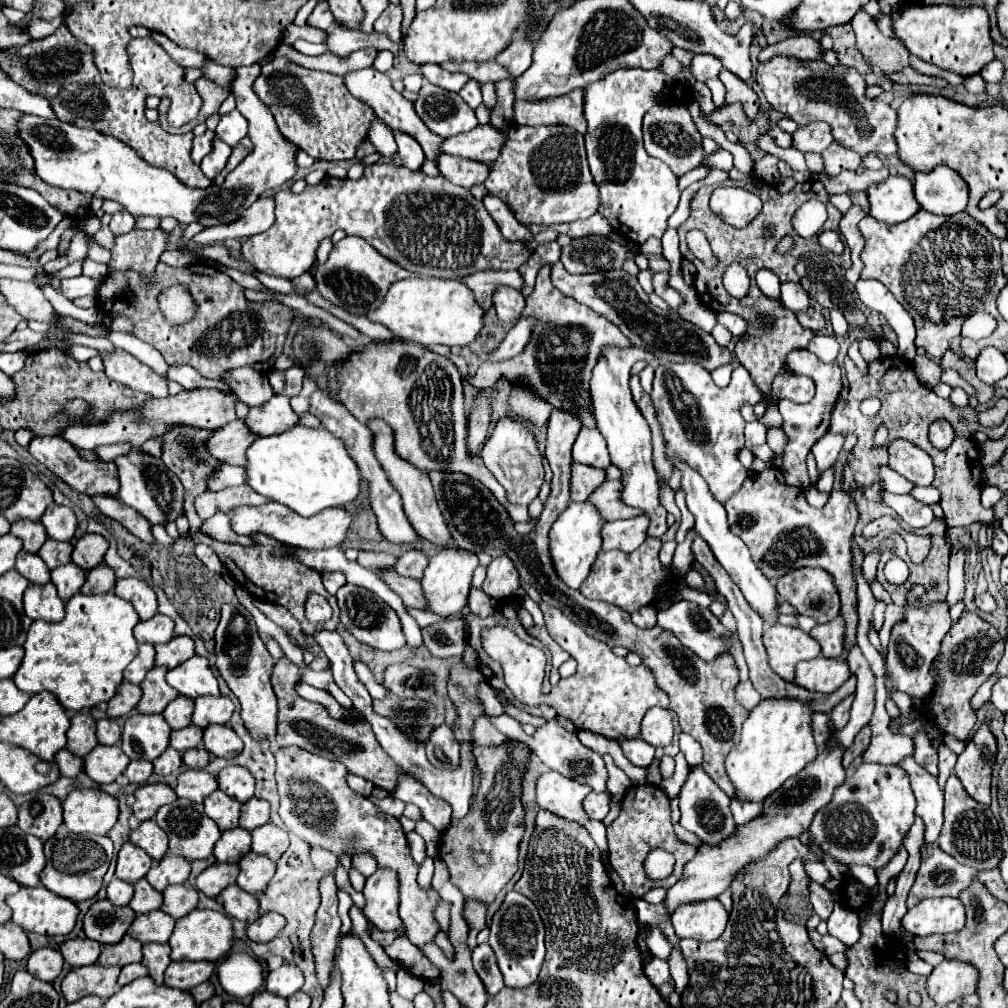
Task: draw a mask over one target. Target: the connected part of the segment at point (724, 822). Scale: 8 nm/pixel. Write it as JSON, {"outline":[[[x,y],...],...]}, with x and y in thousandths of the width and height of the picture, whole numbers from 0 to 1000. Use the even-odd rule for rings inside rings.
{"outline":[[[686,761],[684,769],[674,787],[674,803],[676,803],[676,820],[688,824],[699,836],[713,836],[729,824],[729,814],[723,805],[723,791],[711,781],[711,777],[697,765],[697,761]]]}

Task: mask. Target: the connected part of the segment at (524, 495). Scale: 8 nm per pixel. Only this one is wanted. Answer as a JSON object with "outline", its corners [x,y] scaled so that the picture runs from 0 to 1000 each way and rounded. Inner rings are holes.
{"outline":[[[505,414],[495,416],[495,420],[493,420],[489,432],[485,434],[483,441],[479,443],[477,451],[479,451],[481,463],[501,483],[503,499],[525,501],[533,493],[533,489],[539,481],[539,471],[541,471],[539,459],[537,459],[539,453],[533,445],[533,436],[531,436],[529,428],[525,424],[521,424],[521,420],[505,416]]]}

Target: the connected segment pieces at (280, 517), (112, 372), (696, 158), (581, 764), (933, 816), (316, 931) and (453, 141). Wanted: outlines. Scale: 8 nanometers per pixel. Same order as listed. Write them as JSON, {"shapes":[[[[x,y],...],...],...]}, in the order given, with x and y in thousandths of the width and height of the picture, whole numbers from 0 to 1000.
{"shapes":[[[[265,499],[259,503],[237,503],[229,511],[229,523],[237,531],[247,531],[251,527],[257,527],[281,539],[301,543],[301,545],[336,543],[342,537],[348,519],[350,519],[350,511],[338,503],[318,507],[316,511],[311,511],[311,513],[299,513],[299,511],[293,511],[293,507],[289,507],[287,503],[281,503],[279,499]]],[[[122,346],[112,348],[98,348],[104,364],[104,372],[116,380],[122,380],[134,388],[152,392],[152,394],[166,394],[166,378],[156,372],[150,364],[142,362],[138,356],[128,352]]],[[[650,104],[648,108],[644,108],[638,116],[638,138],[642,152],[664,164],[670,176],[680,174],[697,160],[695,134],[680,104]]],[[[543,715],[539,721],[535,721],[531,725],[531,729],[517,729],[515,731],[519,737],[523,737],[527,741],[527,745],[543,759],[547,761],[549,765],[564,771],[564,773],[570,773],[574,777],[582,777],[588,781],[588,785],[600,785],[602,781],[602,763],[600,763],[600,757],[596,753],[594,747],[590,747],[588,743],[580,741],[570,727],[563,727],[559,721],[555,721],[551,715]]],[[[904,751],[892,757],[904,771],[904,781],[910,791],[908,809],[918,816],[918,834],[928,836],[936,818],[936,785],[930,779],[930,773],[910,759]]],[[[330,866],[318,872],[316,884],[318,884],[318,898],[314,902],[314,914],[309,924],[309,938],[314,953],[314,969],[318,979],[322,981],[326,975],[326,967],[332,959],[330,949],[334,943],[334,930],[338,920],[338,912],[334,908],[334,878]]],[[[483,122],[483,124],[473,124],[463,134],[451,134],[447,138],[441,138],[438,150],[471,160],[489,162],[499,144],[501,144],[501,134],[495,128],[491,128],[487,122]]]]}

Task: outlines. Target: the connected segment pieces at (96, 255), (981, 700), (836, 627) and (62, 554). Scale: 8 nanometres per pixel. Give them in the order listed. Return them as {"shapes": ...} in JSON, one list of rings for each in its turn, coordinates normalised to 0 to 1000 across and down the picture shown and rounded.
{"shapes":[[[[88,233],[86,241],[88,241],[88,251],[86,251],[86,253],[88,253],[92,259],[96,259],[96,261],[106,261],[106,259],[108,259],[108,249],[106,249],[102,243],[98,243],[92,233]]],[[[983,672],[983,674],[979,674],[979,678],[967,688],[967,691],[965,691],[965,695],[963,695],[963,699],[965,699],[967,705],[979,697],[979,693],[983,691],[983,682],[985,682],[985,678],[989,678],[989,674],[991,674],[991,672]]],[[[830,612],[822,618],[814,618],[805,624],[805,630],[814,638],[814,650],[818,652],[836,650],[836,628],[838,628],[836,618],[838,618],[836,612]]],[[[47,535],[37,551],[47,559],[49,564],[55,564],[55,563],[70,557],[70,547],[72,547],[70,539],[61,539],[61,537],[55,537],[55,535]]]]}

